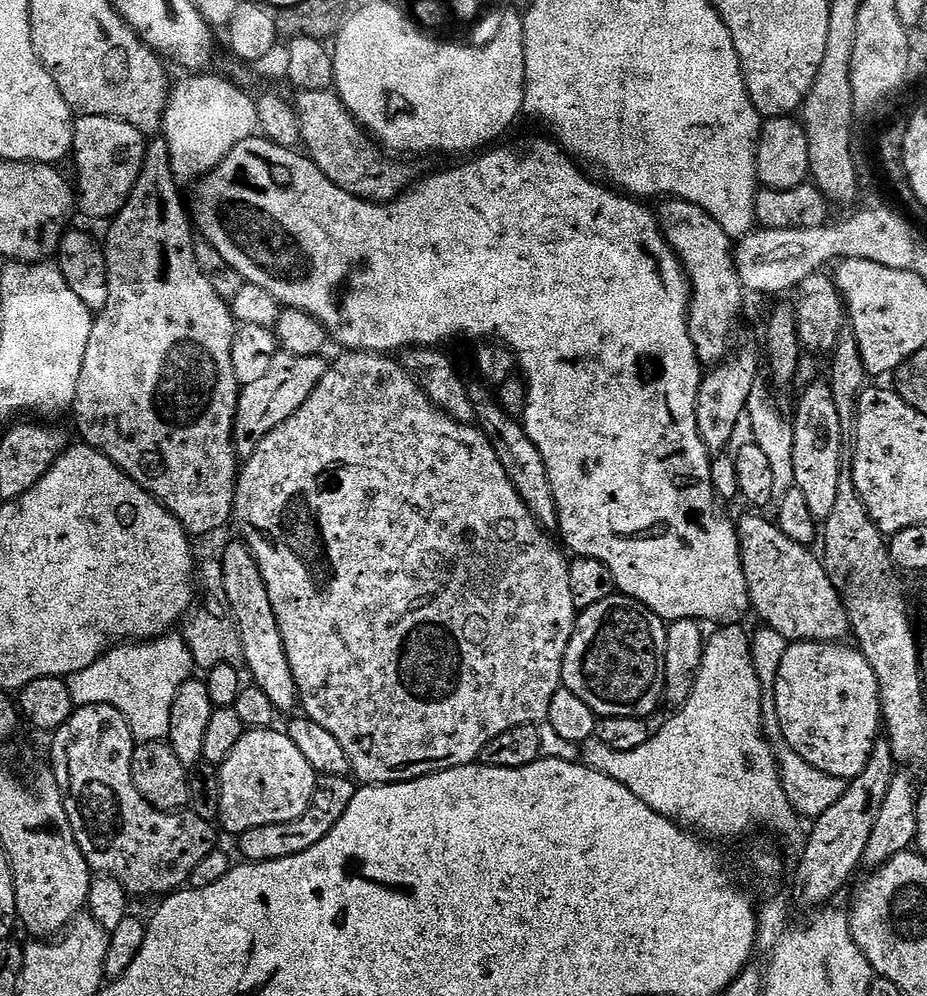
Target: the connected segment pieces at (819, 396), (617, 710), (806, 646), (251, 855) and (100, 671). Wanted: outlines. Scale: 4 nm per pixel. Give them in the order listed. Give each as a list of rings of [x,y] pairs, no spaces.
[[[824,392],[802,394],[800,406],[794,415],[794,478],[796,488],[802,490],[810,514],[817,522],[831,518],[831,511],[838,499],[841,464],[846,457],[844,451],[844,428],[840,425],[841,405],[828,402]]]
[[[635,602],[616,608],[596,632],[584,660],[575,647],[566,650],[562,666],[562,684],[573,697],[580,699],[597,717],[652,715],[666,700],[664,659],[668,624],[654,610]]]
[[[831,640],[789,643],[774,685],[783,743],[818,771],[847,782],[866,769],[871,752],[881,739],[884,718],[874,667],[859,647],[851,646]]]
[[[344,774],[324,775],[319,777],[316,794],[312,798],[312,805],[294,822],[246,828],[239,833],[240,852],[244,855],[241,857],[245,861],[261,864],[267,860],[290,858],[294,854],[302,854],[306,850],[310,850],[310,846],[318,846],[318,842],[322,842],[322,838],[326,838],[326,834],[330,834],[330,830],[339,823],[342,814],[346,814],[358,788],[351,779],[348,781],[346,777],[340,776]]]
[[[165,634],[143,642],[125,642],[111,648],[86,670],[67,677],[73,705],[109,704],[128,720],[132,736],[141,744],[167,737],[180,687],[193,675],[191,650],[183,635]]]

